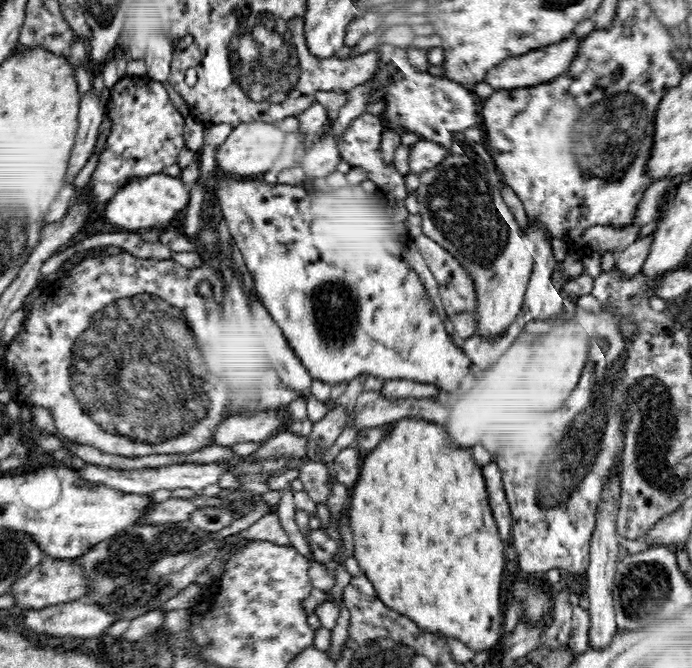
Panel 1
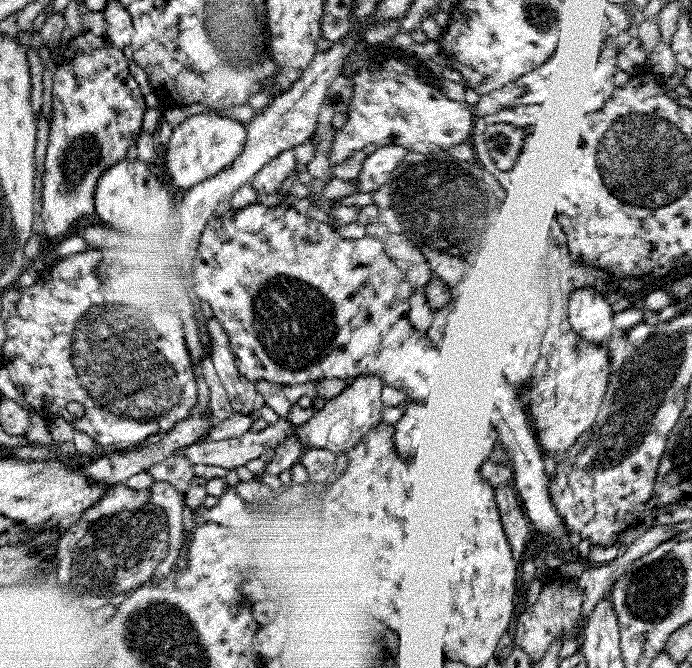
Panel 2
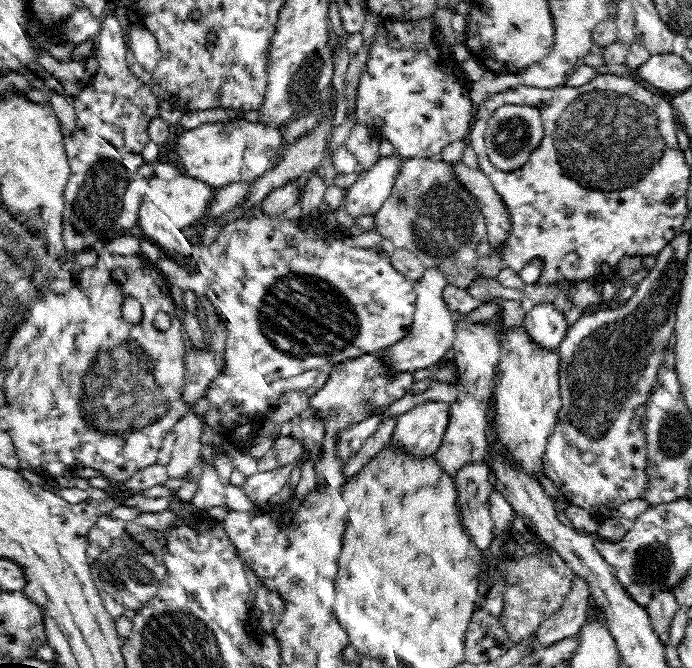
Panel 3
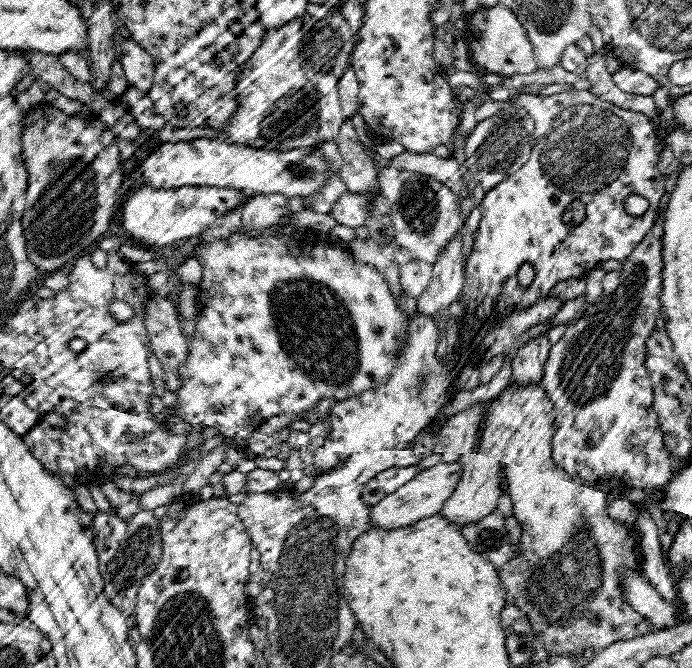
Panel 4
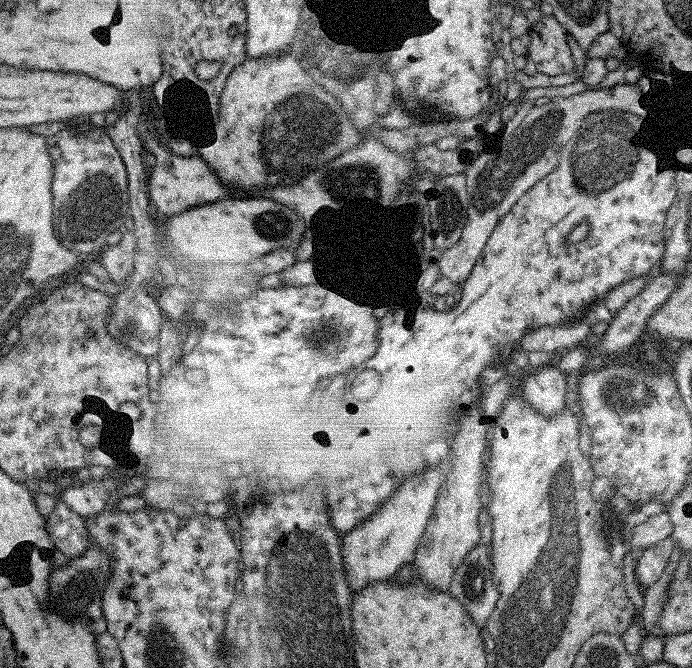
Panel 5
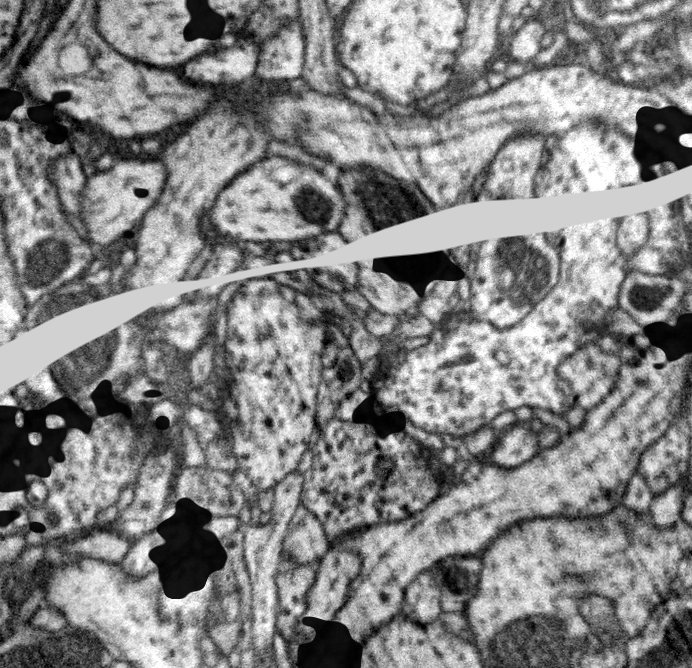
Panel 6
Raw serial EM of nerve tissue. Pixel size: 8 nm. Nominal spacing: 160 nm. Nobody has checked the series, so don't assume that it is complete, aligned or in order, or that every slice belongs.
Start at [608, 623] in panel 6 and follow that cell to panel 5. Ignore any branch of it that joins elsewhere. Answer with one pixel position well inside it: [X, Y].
[602, 659]

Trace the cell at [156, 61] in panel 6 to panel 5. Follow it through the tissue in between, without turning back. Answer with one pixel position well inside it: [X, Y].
[62, 31]

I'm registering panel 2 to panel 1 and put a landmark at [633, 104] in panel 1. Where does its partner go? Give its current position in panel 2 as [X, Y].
[660, 134]

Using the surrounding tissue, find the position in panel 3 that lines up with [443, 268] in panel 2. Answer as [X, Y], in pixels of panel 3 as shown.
[449, 281]

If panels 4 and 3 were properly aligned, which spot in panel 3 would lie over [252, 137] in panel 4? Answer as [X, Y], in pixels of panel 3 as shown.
[261, 123]

